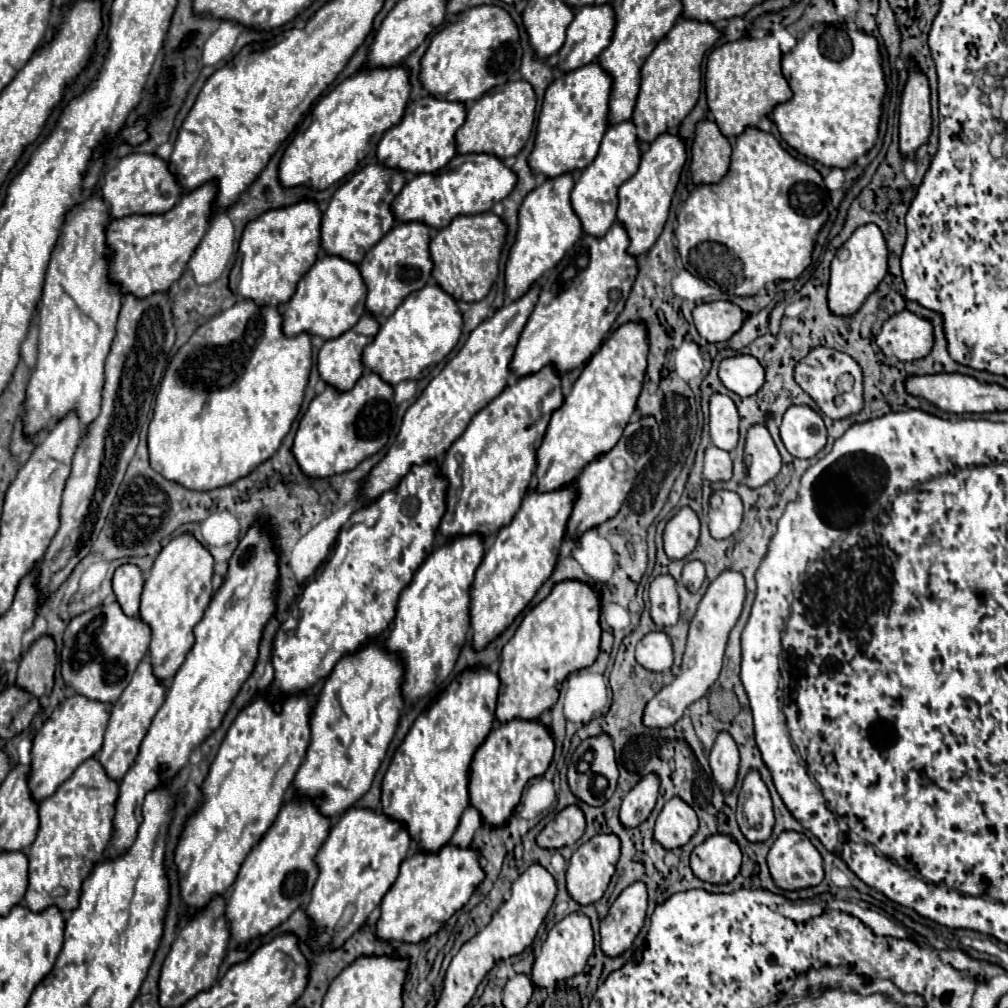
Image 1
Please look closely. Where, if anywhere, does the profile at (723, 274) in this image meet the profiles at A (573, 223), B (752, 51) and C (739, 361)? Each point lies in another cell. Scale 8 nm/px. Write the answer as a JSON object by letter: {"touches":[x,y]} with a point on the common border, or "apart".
{"A":"apart","B":{"touches":[744,129]},"C":"apart"}

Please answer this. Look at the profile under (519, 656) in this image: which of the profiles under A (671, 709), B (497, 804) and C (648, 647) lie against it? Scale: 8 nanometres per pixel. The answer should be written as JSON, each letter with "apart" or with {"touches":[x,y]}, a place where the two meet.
{"A":"apart","B":{"touches":[517,718]},"C":"apart"}

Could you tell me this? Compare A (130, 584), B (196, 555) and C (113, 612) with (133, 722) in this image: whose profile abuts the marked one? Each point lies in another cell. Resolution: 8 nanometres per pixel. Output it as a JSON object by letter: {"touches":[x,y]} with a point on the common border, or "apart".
{"A":"apart","B":{"touches":[153,672]},"C":{"touches":[129,681]}}

